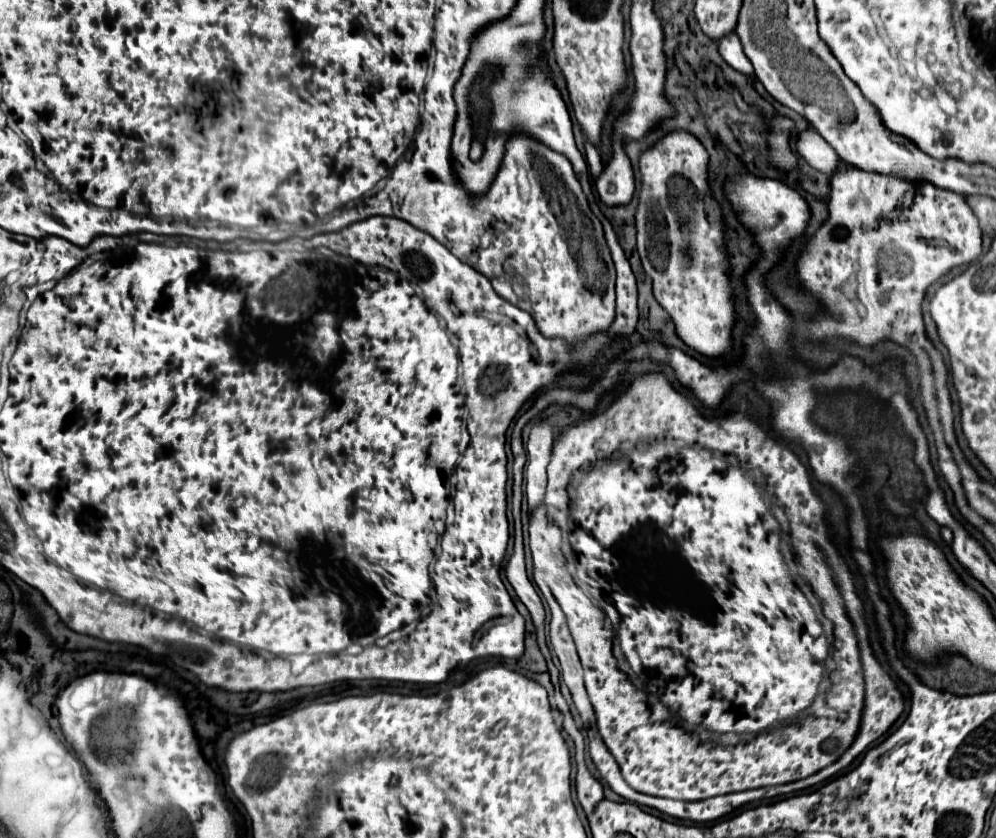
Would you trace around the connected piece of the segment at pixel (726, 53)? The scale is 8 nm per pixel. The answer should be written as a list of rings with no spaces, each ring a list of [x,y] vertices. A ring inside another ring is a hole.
[[[729,33],[729,35],[721,37],[721,39],[717,41],[717,45],[719,45],[721,57],[723,57],[733,69],[737,69],[737,71],[741,71],[741,73],[745,73],[745,75],[753,75],[753,67],[751,67],[749,59],[745,57],[743,47],[741,47],[741,41],[739,41],[739,37],[737,37],[735,33]]]

